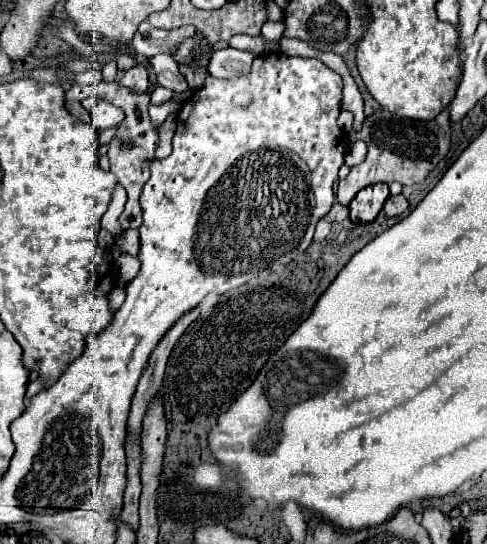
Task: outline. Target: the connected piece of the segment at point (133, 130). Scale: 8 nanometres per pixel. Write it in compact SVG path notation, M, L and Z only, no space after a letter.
M117 81L113 83L99 83L95 87L95 97L97 99L103 99L103 101L109 101L117 107L121 107L125 111L125 119L123 123L119 125L119 131L117 135L113 137L113 141L109 143L109 161L111 161L111 171L117 175L119 183L123 185L123 189L127 191L127 205L125 205L125 211L121 213L119 221L121 221L121 227L123 229L137 229L141 225L141 207L139 207L139 195L141 195L141 189L143 185L147 183L149 179L149 165L153 161L153 153L155 153L155 147L157 147L157 127L153 127L153 123L149 121L149 115L147 115L147 107L149 107L149 95L135 95L133 91L125 89L125 87L119 87Z

